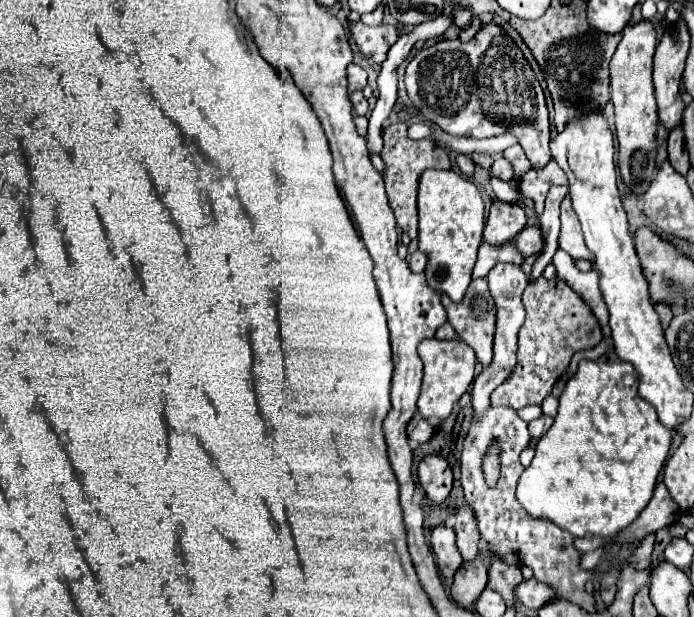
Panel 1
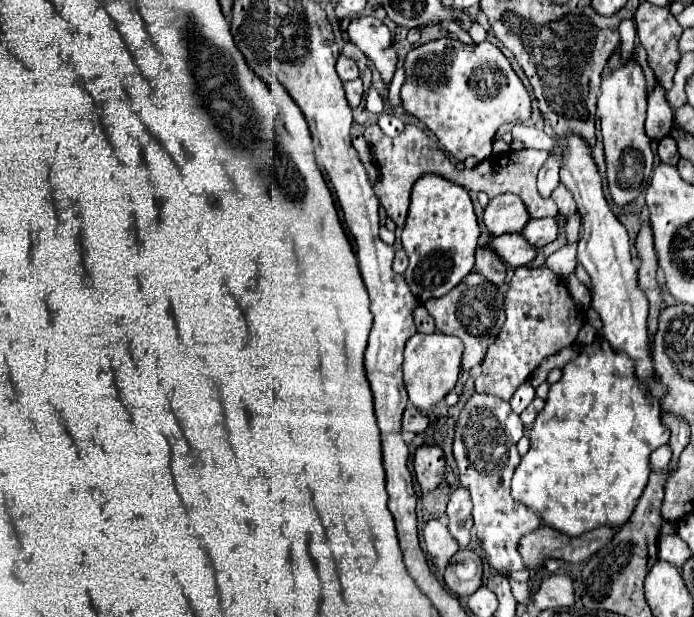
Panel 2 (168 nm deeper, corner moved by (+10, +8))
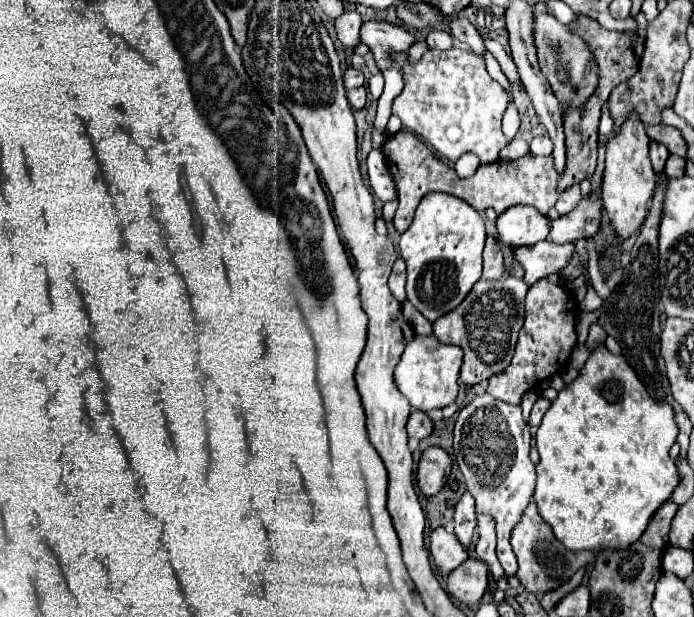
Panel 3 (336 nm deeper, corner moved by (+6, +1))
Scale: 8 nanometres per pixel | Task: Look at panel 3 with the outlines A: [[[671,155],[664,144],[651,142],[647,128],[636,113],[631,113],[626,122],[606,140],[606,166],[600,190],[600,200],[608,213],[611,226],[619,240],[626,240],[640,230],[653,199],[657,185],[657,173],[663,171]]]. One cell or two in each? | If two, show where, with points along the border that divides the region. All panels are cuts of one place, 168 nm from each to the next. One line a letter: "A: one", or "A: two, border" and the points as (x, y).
A: two, border (650, 141), (648, 144), (648, 156), (650, 165), (656, 173)

